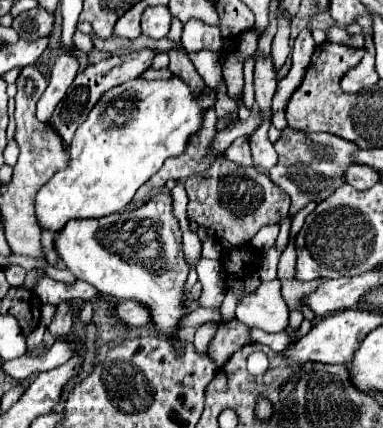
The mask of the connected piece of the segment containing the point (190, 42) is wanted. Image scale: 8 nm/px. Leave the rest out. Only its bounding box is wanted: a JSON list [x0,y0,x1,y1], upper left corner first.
[181,21,228,55]

